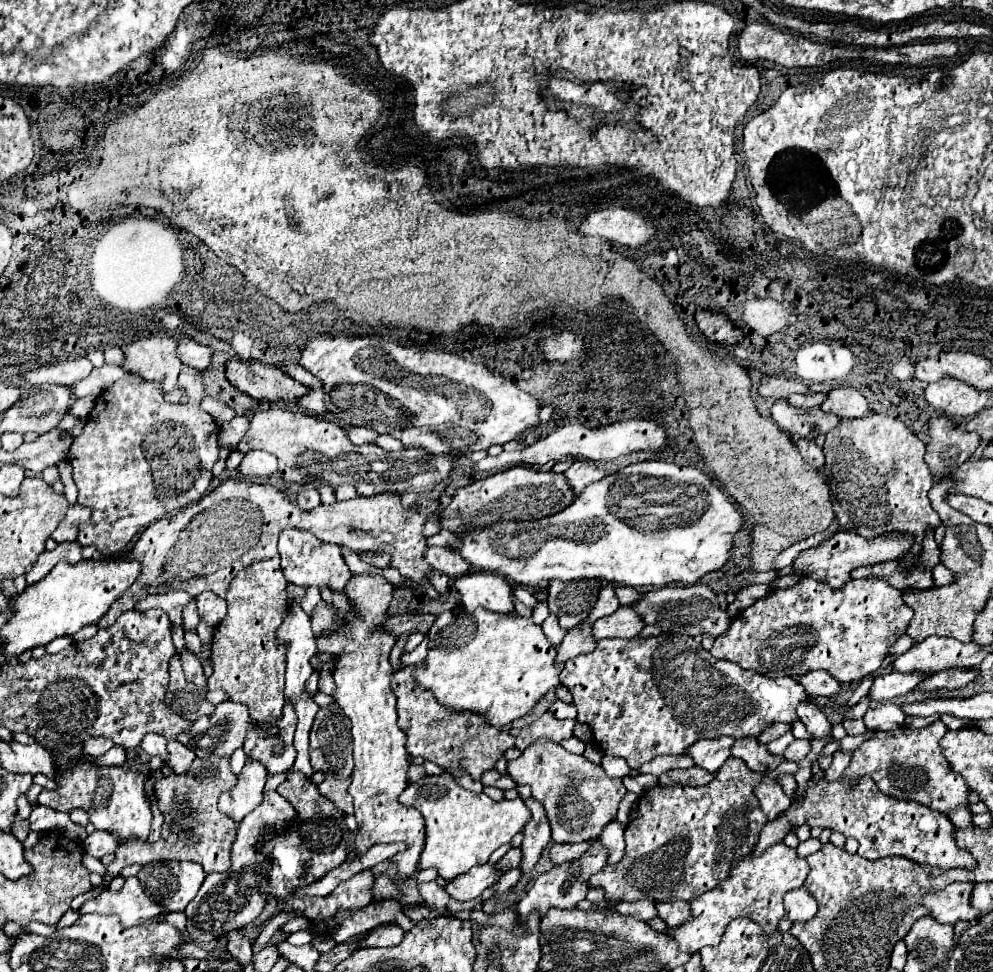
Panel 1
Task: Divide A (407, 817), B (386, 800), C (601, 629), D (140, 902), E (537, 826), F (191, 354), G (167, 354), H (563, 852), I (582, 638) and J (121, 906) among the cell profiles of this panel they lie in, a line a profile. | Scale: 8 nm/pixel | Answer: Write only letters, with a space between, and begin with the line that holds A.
A B
C
D J
E
F
G
H
I

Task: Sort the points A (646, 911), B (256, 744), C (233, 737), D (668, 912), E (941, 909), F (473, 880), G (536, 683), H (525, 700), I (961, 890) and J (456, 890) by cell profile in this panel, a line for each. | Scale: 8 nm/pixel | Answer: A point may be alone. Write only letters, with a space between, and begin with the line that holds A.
A
B
C
D
E I
F J
G H

